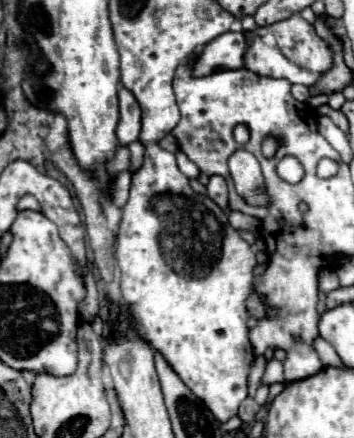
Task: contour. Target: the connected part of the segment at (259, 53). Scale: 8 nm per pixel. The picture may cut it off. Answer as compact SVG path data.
M256 38L248 50L246 56L246 68L260 74L260 76L272 76L272 78L286 78L294 84L314 86L318 82L318 74L310 70L302 70L300 66L294 66L278 48L266 46L260 38Z

